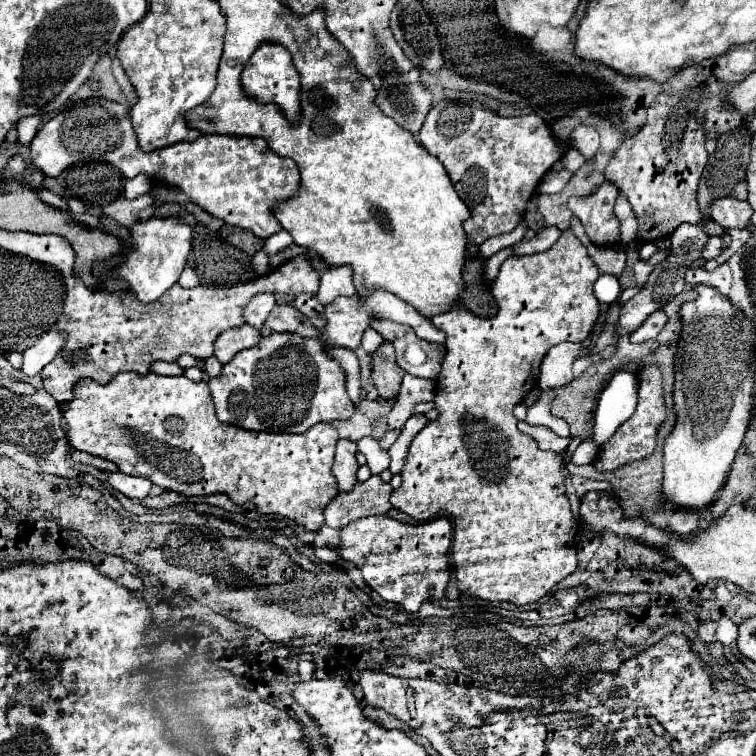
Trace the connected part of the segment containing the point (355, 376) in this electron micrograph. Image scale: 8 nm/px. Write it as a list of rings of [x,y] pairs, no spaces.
[[[326,346],[326,352],[334,362],[346,370],[346,390],[348,396],[354,400],[354,404],[360,402],[360,364],[357,356],[351,350],[342,348],[342,346]]]

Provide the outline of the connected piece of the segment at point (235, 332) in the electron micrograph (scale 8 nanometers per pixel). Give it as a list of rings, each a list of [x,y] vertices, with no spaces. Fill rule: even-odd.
[[[238,326],[222,332],[214,344],[214,356],[226,364],[236,352],[244,348],[252,348],[262,340],[262,330],[252,328],[252,326]]]

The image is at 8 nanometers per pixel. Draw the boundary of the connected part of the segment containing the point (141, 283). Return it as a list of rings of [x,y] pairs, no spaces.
[[[150,218],[150,220],[140,220],[130,232],[134,238],[134,248],[128,254],[128,260],[118,270],[114,270],[112,276],[128,280],[138,300],[154,302],[160,298],[162,292],[166,292],[178,280],[182,268],[186,266],[186,258],[192,246],[192,228],[184,220],[176,218],[166,218],[166,220]]]

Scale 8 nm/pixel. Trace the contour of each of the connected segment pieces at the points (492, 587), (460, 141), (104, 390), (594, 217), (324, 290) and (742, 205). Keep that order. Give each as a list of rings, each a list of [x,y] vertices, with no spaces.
[[[564,230],[562,238],[546,252],[534,254],[534,256],[514,256],[508,258],[498,272],[498,278],[494,282],[494,294],[498,296],[498,314],[494,318],[480,318],[464,308],[454,308],[450,312],[438,314],[432,318],[434,326],[438,326],[438,330],[442,330],[446,334],[446,358],[442,364],[442,374],[436,380],[436,408],[440,410],[440,418],[430,422],[424,430],[418,432],[418,436],[412,440],[412,446],[408,450],[406,456],[406,464],[402,470],[402,484],[400,488],[396,488],[390,496],[390,504],[396,506],[400,512],[406,512],[408,516],[426,522],[438,516],[446,516],[452,522],[454,534],[452,534],[452,546],[450,546],[450,558],[452,558],[452,570],[456,576],[456,586],[460,590],[460,594],[468,594],[468,596],[476,596],[482,600],[504,600],[504,602],[512,602],[516,606],[526,606],[526,604],[534,604],[538,602],[544,594],[550,592],[550,588],[554,584],[558,584],[562,578],[566,578],[568,574],[572,574],[578,566],[578,522],[570,512],[570,502],[564,494],[564,474],[560,470],[562,458],[556,452],[550,450],[540,450],[536,440],[524,432],[520,432],[516,428],[516,416],[512,412],[512,408],[522,402],[522,398],[538,384],[538,374],[540,374],[540,362],[544,358],[544,354],[560,344],[560,342],[582,342],[584,338],[590,336],[590,330],[594,326],[594,322],[598,320],[598,312],[600,312],[600,304],[594,296],[594,282],[598,280],[600,270],[594,264],[594,260],[590,258],[586,246],[572,234],[572,230]]]
[[[446,98],[432,106],[416,140],[444,164],[458,196],[470,206],[472,220],[464,222],[464,230],[474,244],[512,232],[536,184],[570,150],[570,142],[556,138],[538,114],[504,118],[486,106]]]
[[[122,372],[108,384],[82,378],[74,386],[74,398],[64,404],[62,418],[66,422],[66,438],[74,450],[112,460],[124,474],[150,478],[152,484],[164,490],[182,492],[184,496],[222,492],[236,504],[252,502],[262,514],[292,518],[308,530],[318,530],[324,524],[324,508],[338,492],[334,490],[334,474],[330,474],[330,462],[338,442],[338,430],[332,422],[320,422],[304,434],[242,430],[238,426],[218,422],[206,382],[194,382],[184,376],[170,378],[158,374],[140,376]]]
[[[604,182],[598,188],[598,192],[584,198],[574,196],[568,200],[568,208],[580,218],[588,238],[594,244],[600,246],[618,244],[620,228],[614,216],[616,198],[618,198],[618,190],[610,182]]]
[[[330,266],[320,274],[320,288],[316,300],[326,306],[336,296],[354,296],[354,280],[352,280],[350,266]]]
[[[720,198],[720,200],[714,200],[714,208],[710,216],[722,228],[746,228],[752,218],[752,210],[748,202]]]

